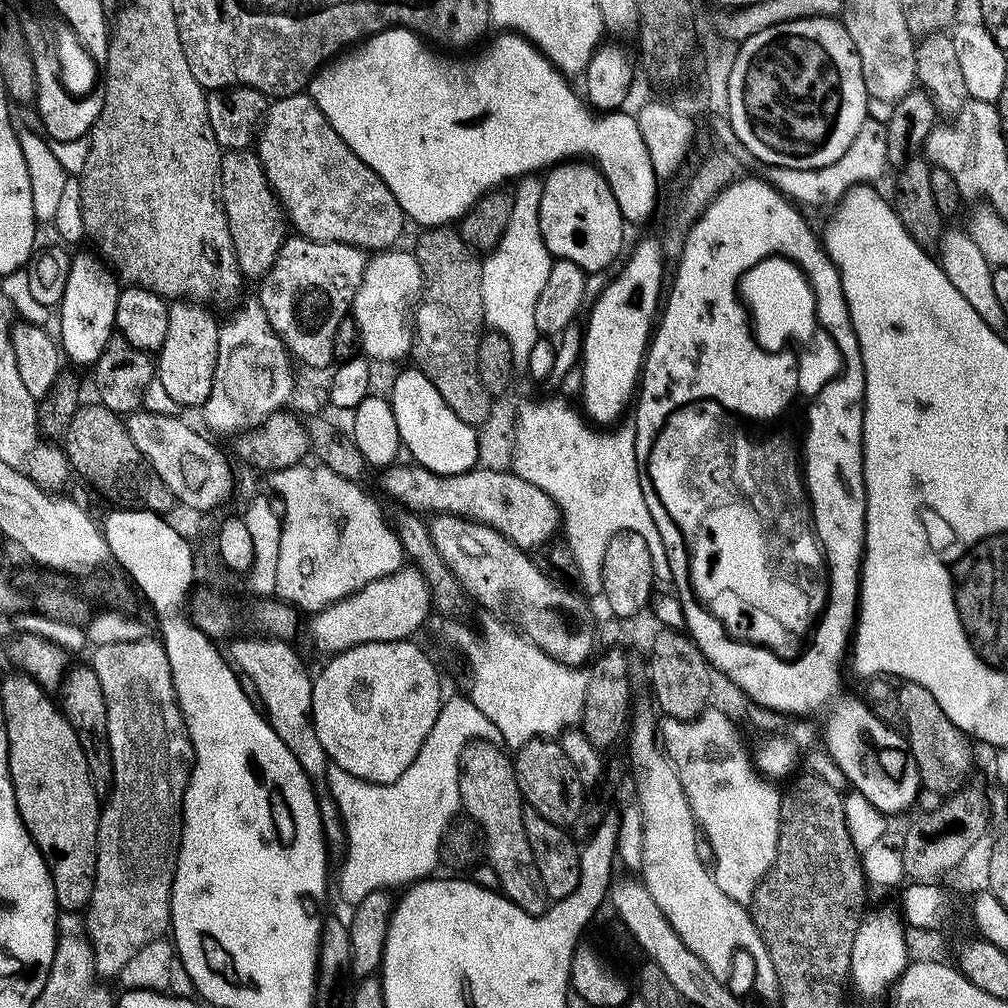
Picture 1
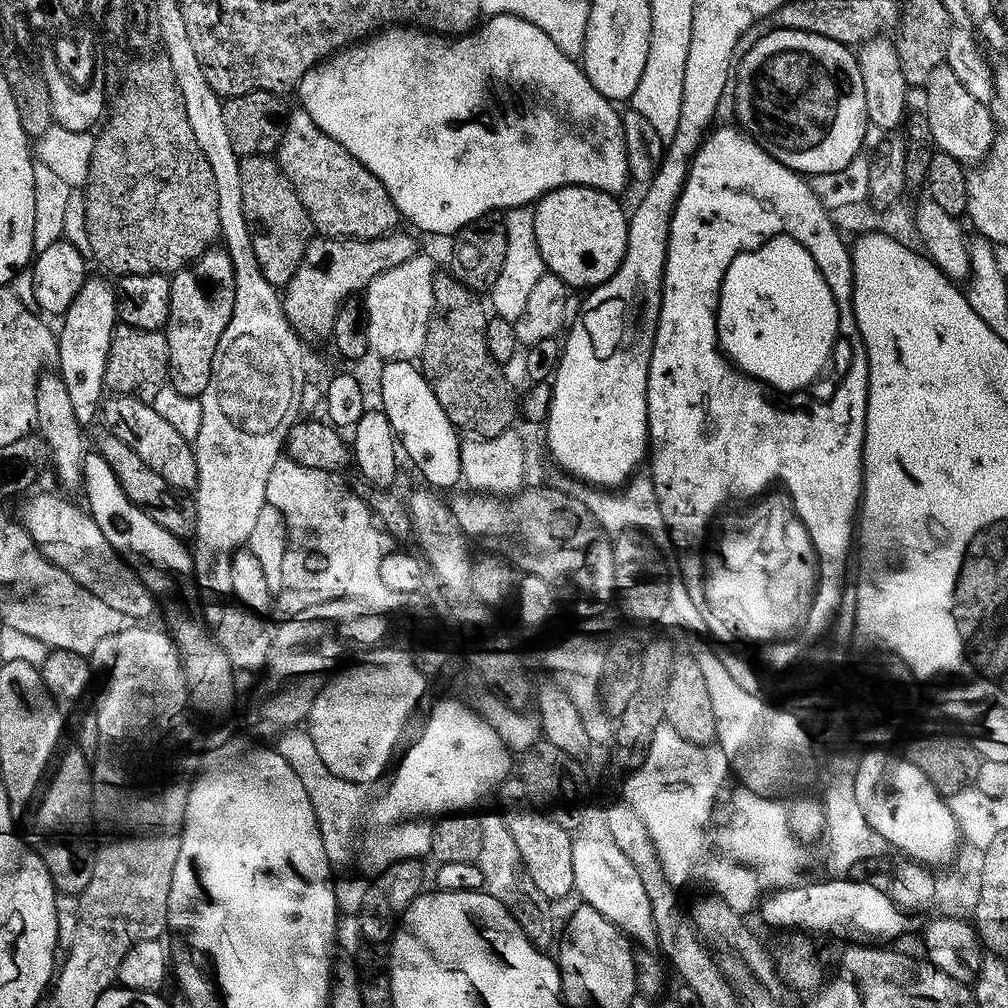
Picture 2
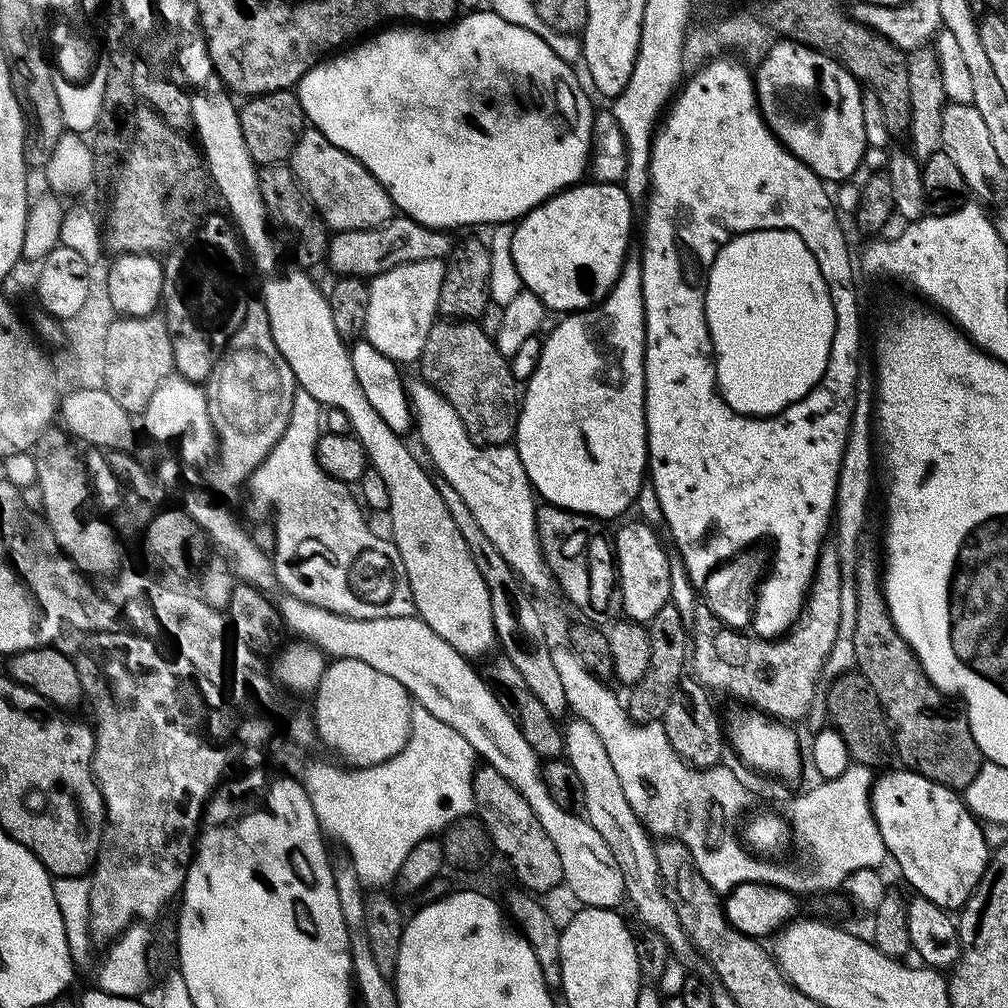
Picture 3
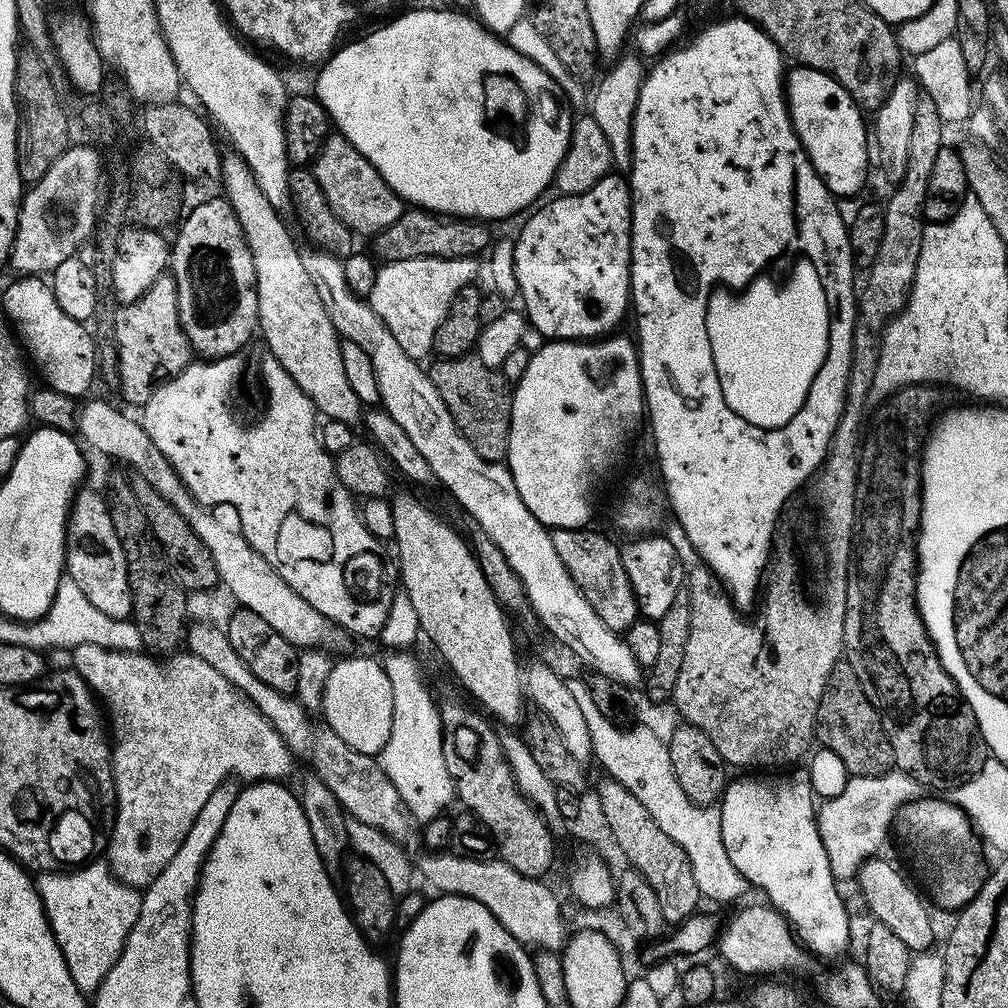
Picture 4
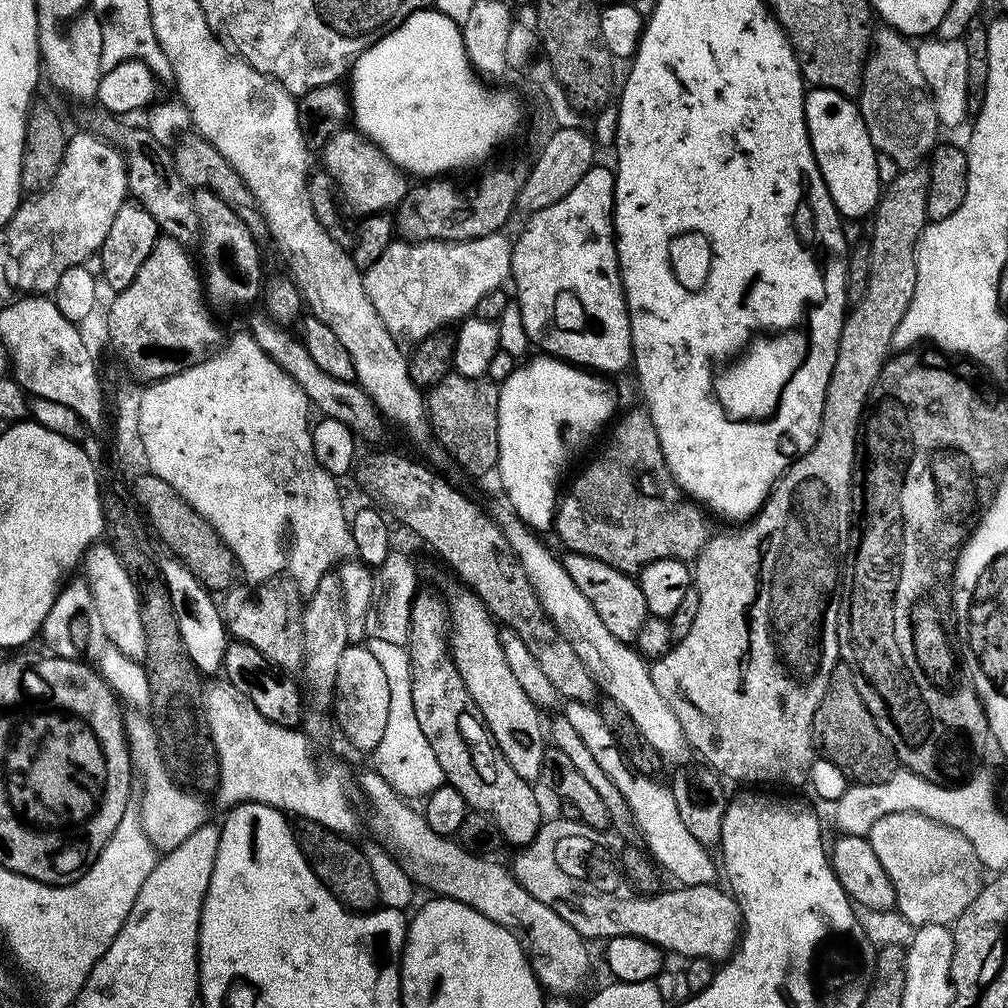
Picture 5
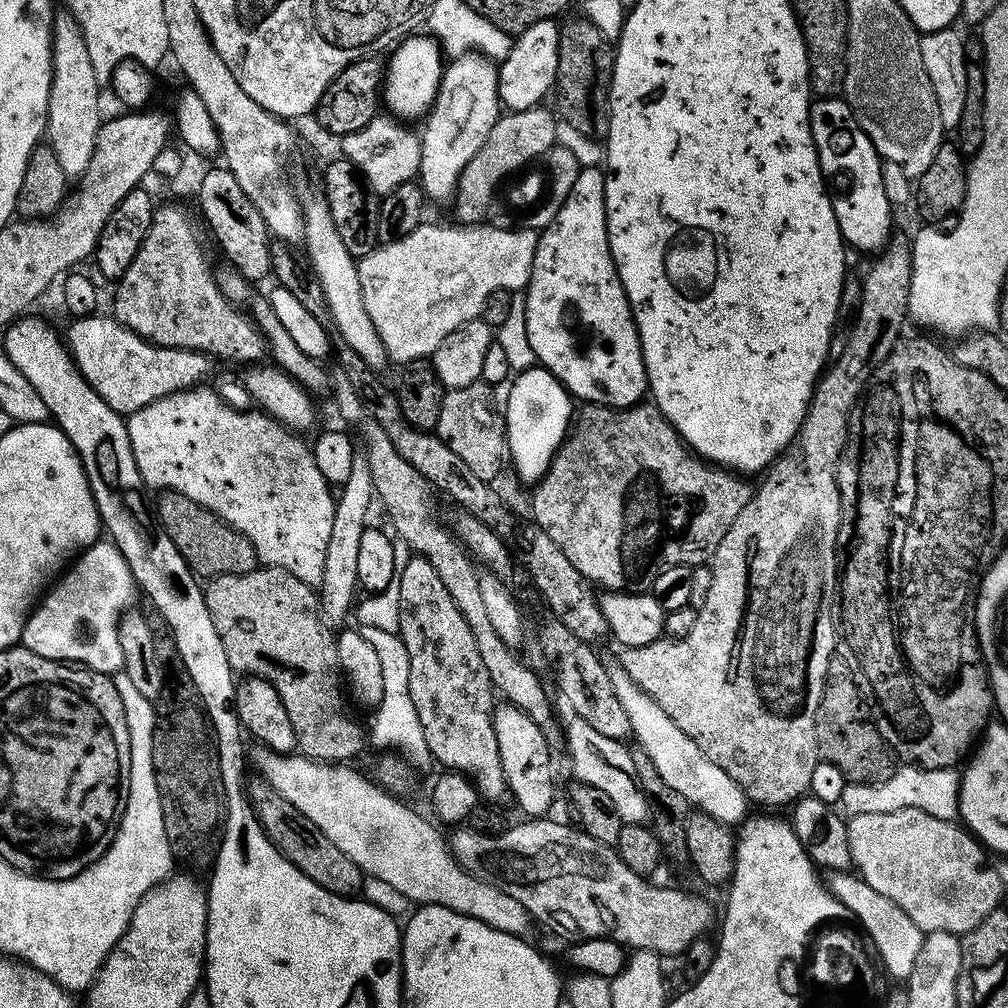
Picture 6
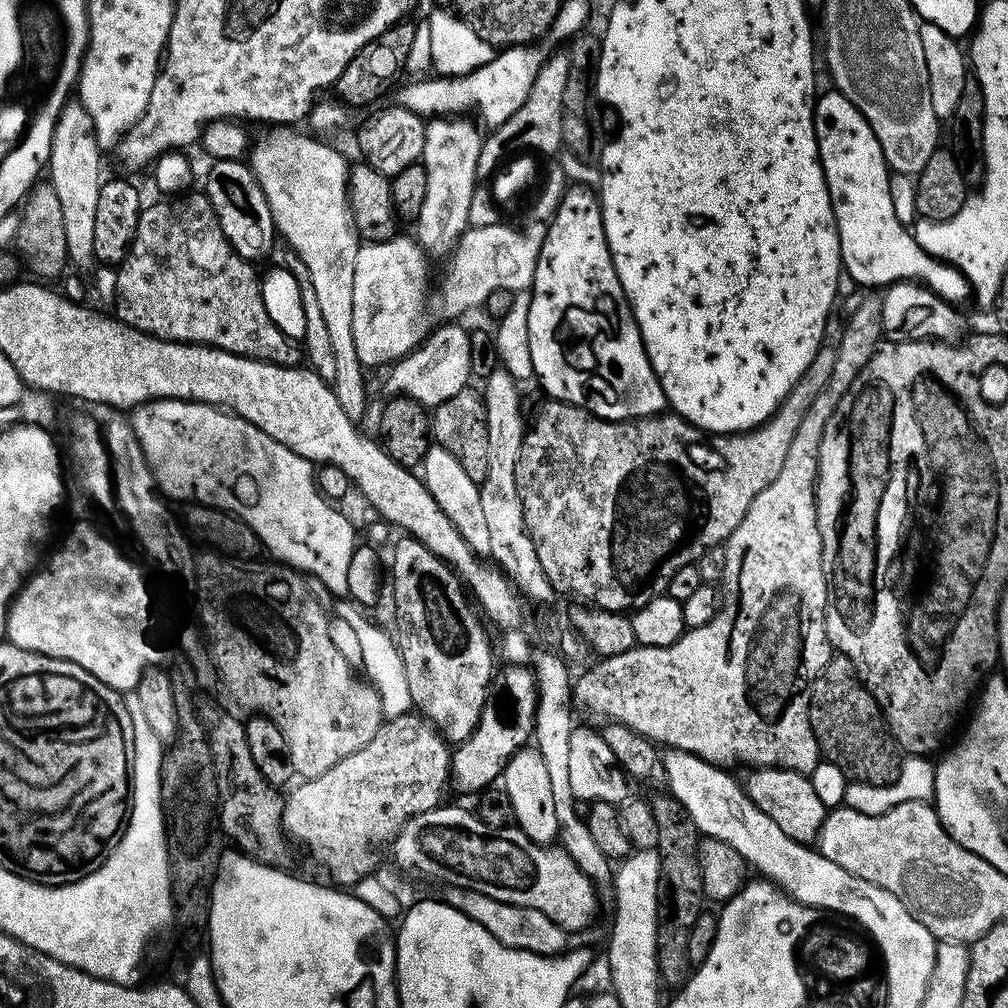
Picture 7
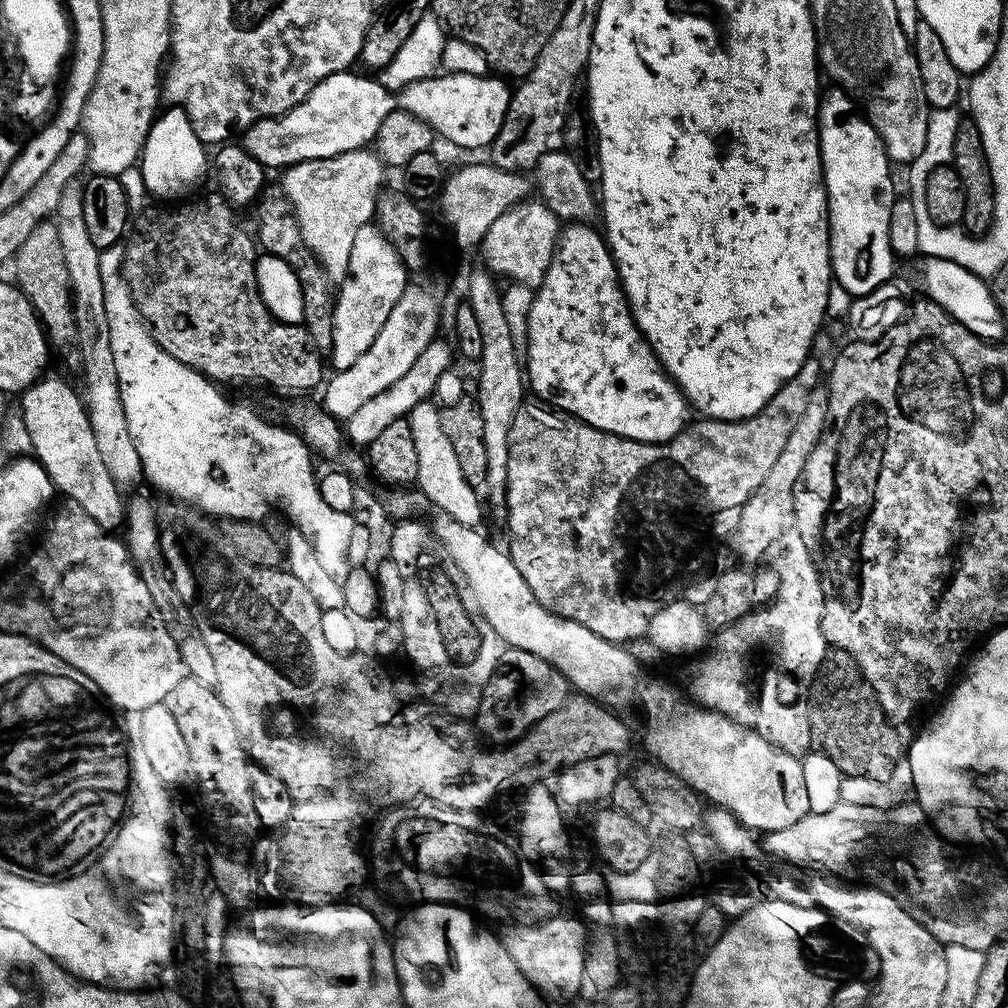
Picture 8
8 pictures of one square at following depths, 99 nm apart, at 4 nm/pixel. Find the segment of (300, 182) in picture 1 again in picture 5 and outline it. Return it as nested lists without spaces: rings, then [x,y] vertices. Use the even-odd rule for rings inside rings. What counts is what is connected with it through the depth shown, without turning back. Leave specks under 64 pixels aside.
[[[346,126],[334,134],[334,138],[324,144],[322,155],[323,171],[332,175],[343,203],[347,207],[349,204],[350,207],[357,208],[364,216],[391,213],[408,196],[410,180],[406,173],[392,164],[379,146],[351,127]]]

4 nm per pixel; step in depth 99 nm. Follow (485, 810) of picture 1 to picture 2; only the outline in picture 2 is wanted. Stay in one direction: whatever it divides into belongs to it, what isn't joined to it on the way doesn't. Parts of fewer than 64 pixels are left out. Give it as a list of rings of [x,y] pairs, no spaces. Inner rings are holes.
[[[484,814],[480,816],[480,821],[482,822],[482,854],[478,863],[484,875],[486,891],[504,903],[506,910],[518,922],[520,929],[528,935],[528,941],[535,948],[551,949],[558,940],[556,916],[552,913],[553,901],[548,900],[546,894],[542,894],[542,890],[538,890],[534,878],[530,876],[530,870],[526,870],[526,862],[522,860],[522,853],[514,842],[514,834],[510,834],[507,819],[503,815]]]

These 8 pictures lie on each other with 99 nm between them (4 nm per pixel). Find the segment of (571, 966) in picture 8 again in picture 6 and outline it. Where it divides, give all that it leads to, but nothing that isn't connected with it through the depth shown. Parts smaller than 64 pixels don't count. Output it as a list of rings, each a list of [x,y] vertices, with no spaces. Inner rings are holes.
[[[263,746],[253,747],[250,764],[257,768],[259,779],[266,781],[275,792],[282,794],[298,814],[306,814],[310,822],[350,862],[360,867],[365,877],[382,878],[382,882],[394,886],[398,894],[406,894],[413,905],[437,904],[454,910],[463,916],[481,920],[494,930],[502,930],[511,936],[529,935],[534,921],[526,906],[518,898],[510,898],[498,886],[487,884],[469,872],[454,857],[446,836],[437,825],[419,816],[403,804],[391,791],[348,768],[347,763],[311,760],[303,754],[271,752]]]

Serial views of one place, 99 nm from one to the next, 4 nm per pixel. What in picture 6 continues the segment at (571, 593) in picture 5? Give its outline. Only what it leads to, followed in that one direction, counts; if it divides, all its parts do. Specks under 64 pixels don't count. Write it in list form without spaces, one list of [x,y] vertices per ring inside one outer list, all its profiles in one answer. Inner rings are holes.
[[[609,667],[608,677],[618,702],[622,704],[622,710],[626,712],[626,718],[630,718],[635,743],[646,750],[646,754],[650,754],[650,762],[654,762],[654,770],[658,770],[662,782],[666,782],[670,790],[678,790],[678,794],[682,794],[682,798],[686,798],[693,809],[710,814],[723,824],[739,825],[749,811],[750,801],[738,782],[734,782],[734,778],[722,770],[722,766],[714,766],[714,762],[702,754],[699,746],[689,736],[682,734],[678,726],[674,726],[674,718],[670,718],[662,706],[658,706],[628,677],[624,668]]]

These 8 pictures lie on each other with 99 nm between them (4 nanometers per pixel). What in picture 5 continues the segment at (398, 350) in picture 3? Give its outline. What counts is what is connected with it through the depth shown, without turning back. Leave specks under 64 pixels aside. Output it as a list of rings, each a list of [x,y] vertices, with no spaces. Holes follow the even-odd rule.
[[[504,234],[451,244],[431,240],[414,244],[394,242],[363,273],[364,289],[397,341],[415,346],[475,313],[486,294],[499,289],[512,275],[512,244]]]

